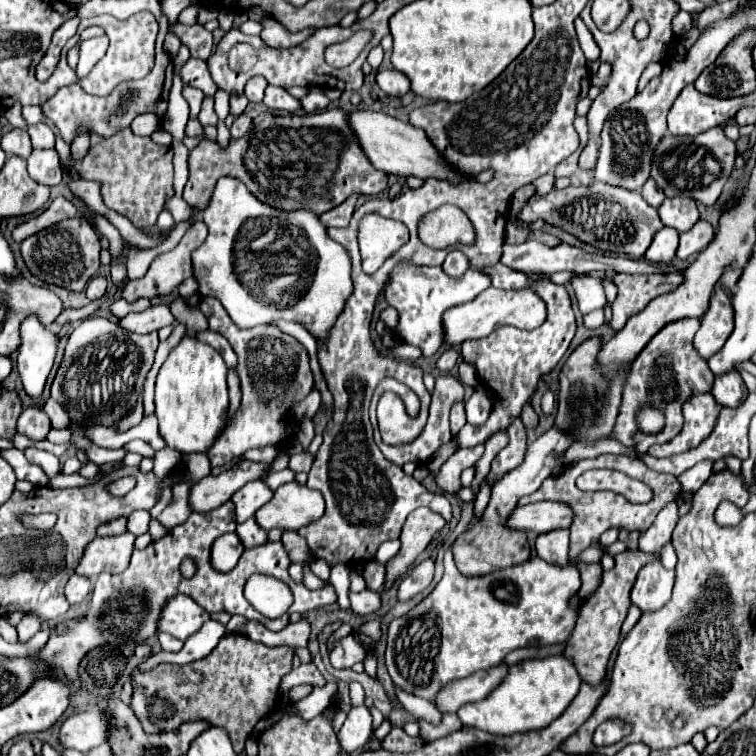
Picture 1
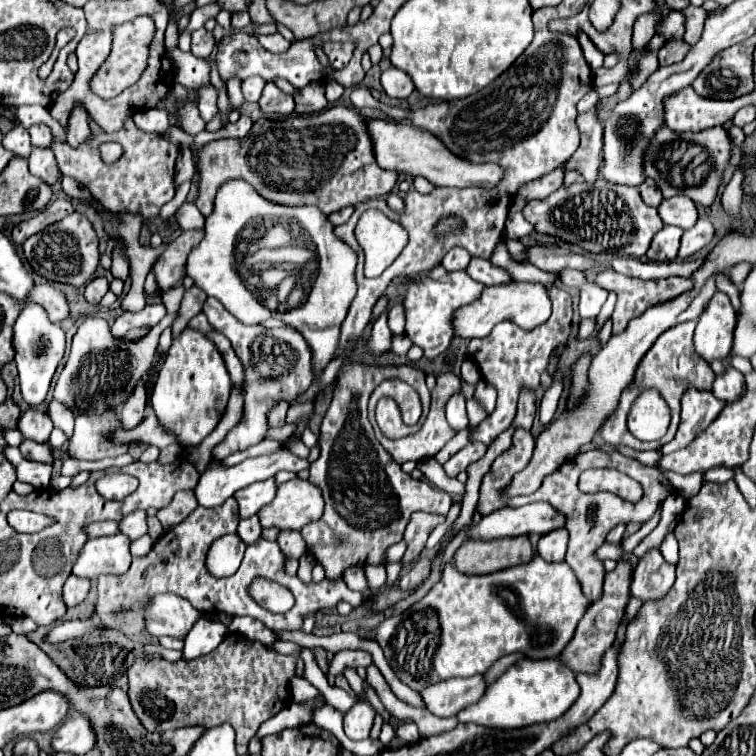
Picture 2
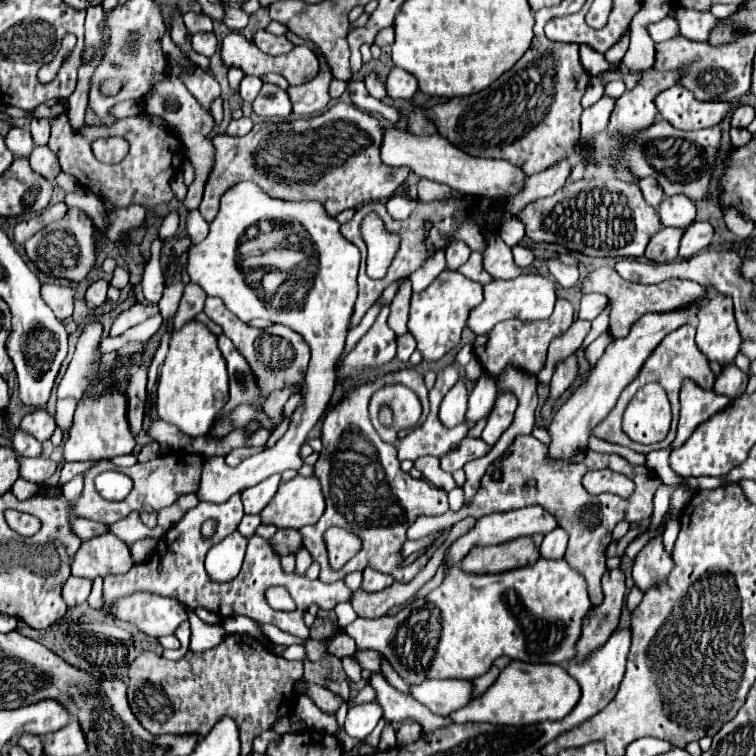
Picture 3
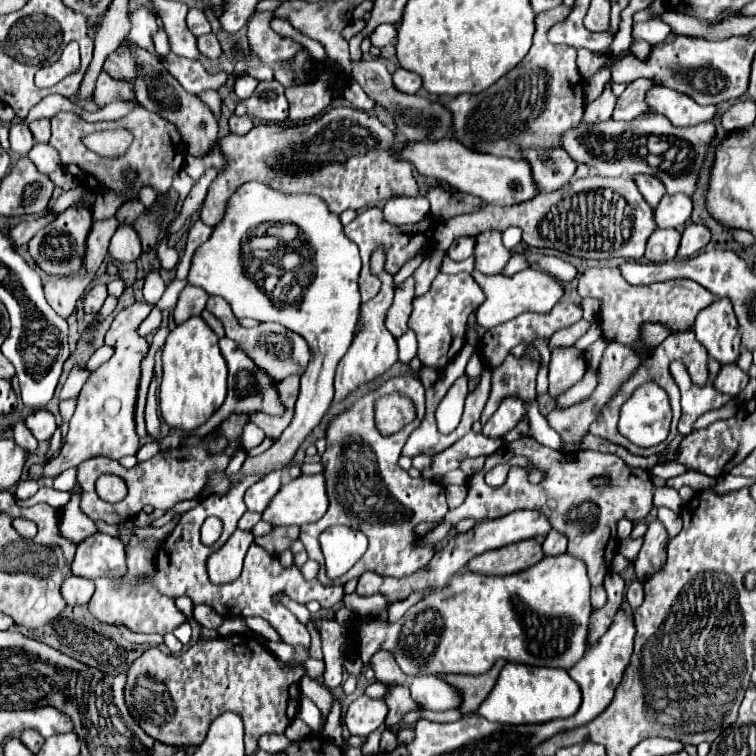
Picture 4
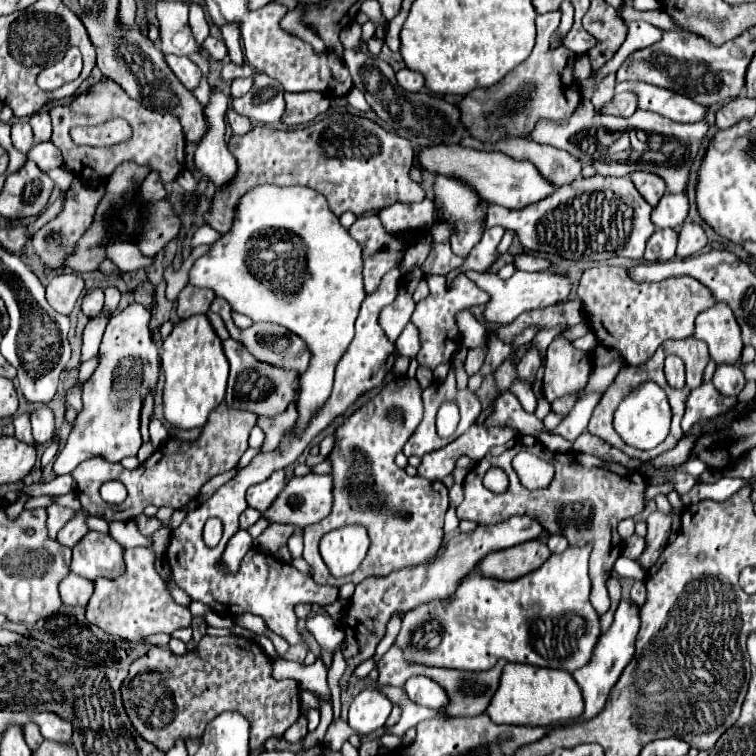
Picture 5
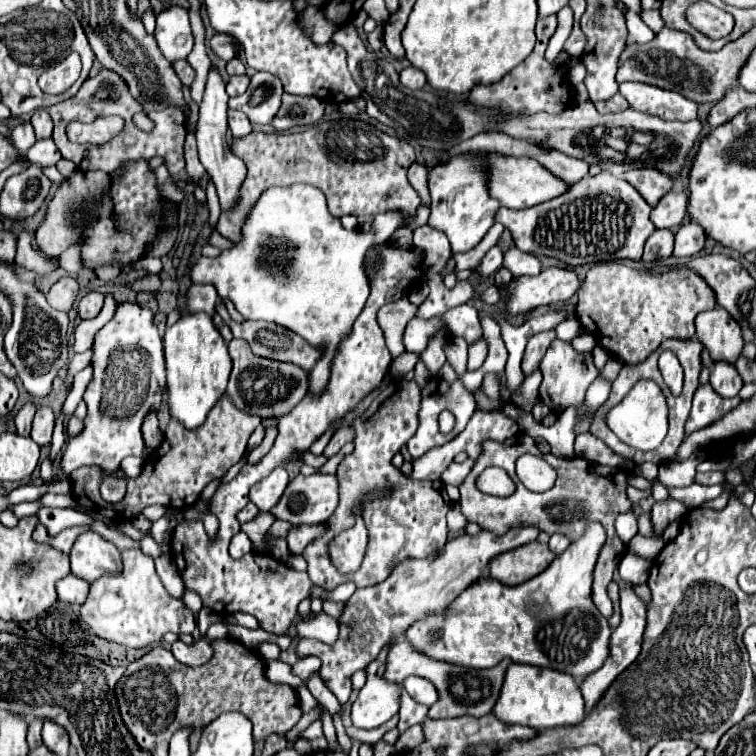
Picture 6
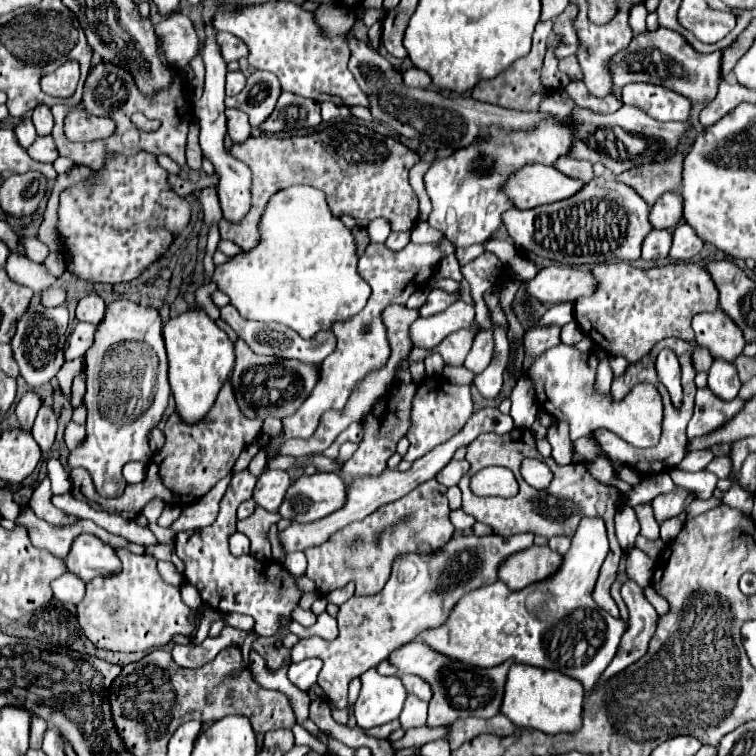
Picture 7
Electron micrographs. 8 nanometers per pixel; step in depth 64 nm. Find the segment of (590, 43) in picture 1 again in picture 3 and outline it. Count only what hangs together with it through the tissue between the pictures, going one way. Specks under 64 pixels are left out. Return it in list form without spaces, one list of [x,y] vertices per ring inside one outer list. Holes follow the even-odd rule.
[[[580,46],[580,64],[590,76],[598,76],[602,72],[614,72],[622,66],[622,62],[608,62],[604,54],[590,50],[590,46]]]

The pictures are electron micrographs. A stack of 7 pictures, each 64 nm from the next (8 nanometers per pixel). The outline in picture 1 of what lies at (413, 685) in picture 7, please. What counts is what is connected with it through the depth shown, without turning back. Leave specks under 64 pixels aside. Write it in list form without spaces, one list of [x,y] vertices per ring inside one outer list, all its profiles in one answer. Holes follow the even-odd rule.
[[[500,664],[490,670],[480,670],[470,678],[460,678],[458,682],[450,682],[434,696],[434,706],[440,714],[454,714],[458,708],[470,702],[484,700],[506,676],[508,666]]]

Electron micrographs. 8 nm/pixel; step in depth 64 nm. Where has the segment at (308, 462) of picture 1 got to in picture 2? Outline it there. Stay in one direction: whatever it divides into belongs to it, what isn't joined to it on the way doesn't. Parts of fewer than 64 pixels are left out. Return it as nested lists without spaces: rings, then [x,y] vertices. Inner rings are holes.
[[[280,444],[280,448],[274,452],[274,454],[268,454],[268,456],[256,456],[256,458],[248,458],[244,462],[240,462],[238,466],[224,466],[222,462],[214,462],[210,460],[210,464],[206,466],[206,470],[202,472],[200,476],[200,482],[194,490],[196,494],[196,500],[200,506],[206,506],[206,508],[216,508],[220,504],[224,504],[230,496],[234,496],[240,488],[244,486],[250,486],[254,482],[260,482],[260,480],[268,480],[270,476],[278,474],[280,470],[292,470],[292,472],[300,472],[304,468],[308,468],[308,460],[302,460],[298,456],[294,456],[286,444]]]

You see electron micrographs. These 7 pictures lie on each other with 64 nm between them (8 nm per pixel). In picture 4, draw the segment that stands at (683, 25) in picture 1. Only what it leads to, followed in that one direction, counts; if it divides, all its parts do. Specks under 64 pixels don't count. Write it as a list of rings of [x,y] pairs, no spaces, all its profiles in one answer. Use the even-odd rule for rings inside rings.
[[[646,20],[646,22],[636,22],[632,26],[632,38],[634,40],[644,40],[650,46],[662,42],[670,34],[670,26],[660,22],[660,20]]]

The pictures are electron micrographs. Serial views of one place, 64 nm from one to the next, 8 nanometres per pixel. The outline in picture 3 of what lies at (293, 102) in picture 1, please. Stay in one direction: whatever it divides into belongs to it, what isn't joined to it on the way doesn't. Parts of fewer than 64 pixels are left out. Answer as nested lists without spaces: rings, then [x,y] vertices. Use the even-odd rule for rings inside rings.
[[[264,84],[258,98],[252,102],[252,108],[258,116],[278,116],[286,118],[292,114],[292,104],[288,94],[276,84]]]

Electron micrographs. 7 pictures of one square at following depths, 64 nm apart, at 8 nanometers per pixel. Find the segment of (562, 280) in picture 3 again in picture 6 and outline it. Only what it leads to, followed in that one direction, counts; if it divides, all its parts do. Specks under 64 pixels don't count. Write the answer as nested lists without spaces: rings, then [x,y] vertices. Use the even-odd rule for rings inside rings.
[[[510,248],[504,252],[504,266],[512,272],[512,276],[536,276],[540,272],[540,262],[536,256],[520,252],[518,248]]]

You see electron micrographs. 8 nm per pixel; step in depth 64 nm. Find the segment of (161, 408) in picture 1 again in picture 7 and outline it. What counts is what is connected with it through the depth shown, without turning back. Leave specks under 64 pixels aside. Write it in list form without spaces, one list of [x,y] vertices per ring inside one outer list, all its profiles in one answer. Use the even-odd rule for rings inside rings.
[[[202,308],[186,310],[170,318],[164,326],[164,342],[168,350],[168,380],[176,400],[176,412],[186,422],[198,422],[214,404],[218,390],[228,380],[234,366],[234,342],[220,330]]]

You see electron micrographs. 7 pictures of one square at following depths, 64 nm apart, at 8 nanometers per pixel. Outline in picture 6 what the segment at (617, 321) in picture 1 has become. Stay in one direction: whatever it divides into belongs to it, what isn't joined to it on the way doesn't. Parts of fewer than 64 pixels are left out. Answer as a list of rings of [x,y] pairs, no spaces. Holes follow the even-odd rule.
[[[602,262],[594,264],[582,284],[582,290],[578,292],[578,304],[576,304],[576,318],[586,334],[592,334],[610,356],[620,358],[624,364],[638,364],[644,362],[666,338],[690,338],[694,336],[694,318],[702,310],[716,308],[714,290],[706,284],[706,280],[700,274],[694,274],[694,270],[670,270],[670,274],[650,274],[646,270],[628,268],[618,262]]]

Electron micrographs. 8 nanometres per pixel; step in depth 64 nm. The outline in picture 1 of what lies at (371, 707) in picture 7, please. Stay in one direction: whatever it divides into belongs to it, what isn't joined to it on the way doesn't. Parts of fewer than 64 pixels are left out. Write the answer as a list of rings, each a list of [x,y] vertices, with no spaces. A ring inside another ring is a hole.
[[[354,706],[348,712],[348,718],[340,730],[338,742],[342,750],[354,754],[358,752],[372,736],[372,714],[366,706]]]

